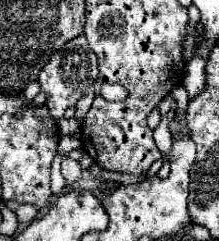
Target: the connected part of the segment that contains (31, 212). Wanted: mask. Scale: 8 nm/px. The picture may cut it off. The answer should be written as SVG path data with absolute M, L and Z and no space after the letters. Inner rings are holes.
M30 204L21 205L16 210L19 223L28 225L37 218L38 210Z

